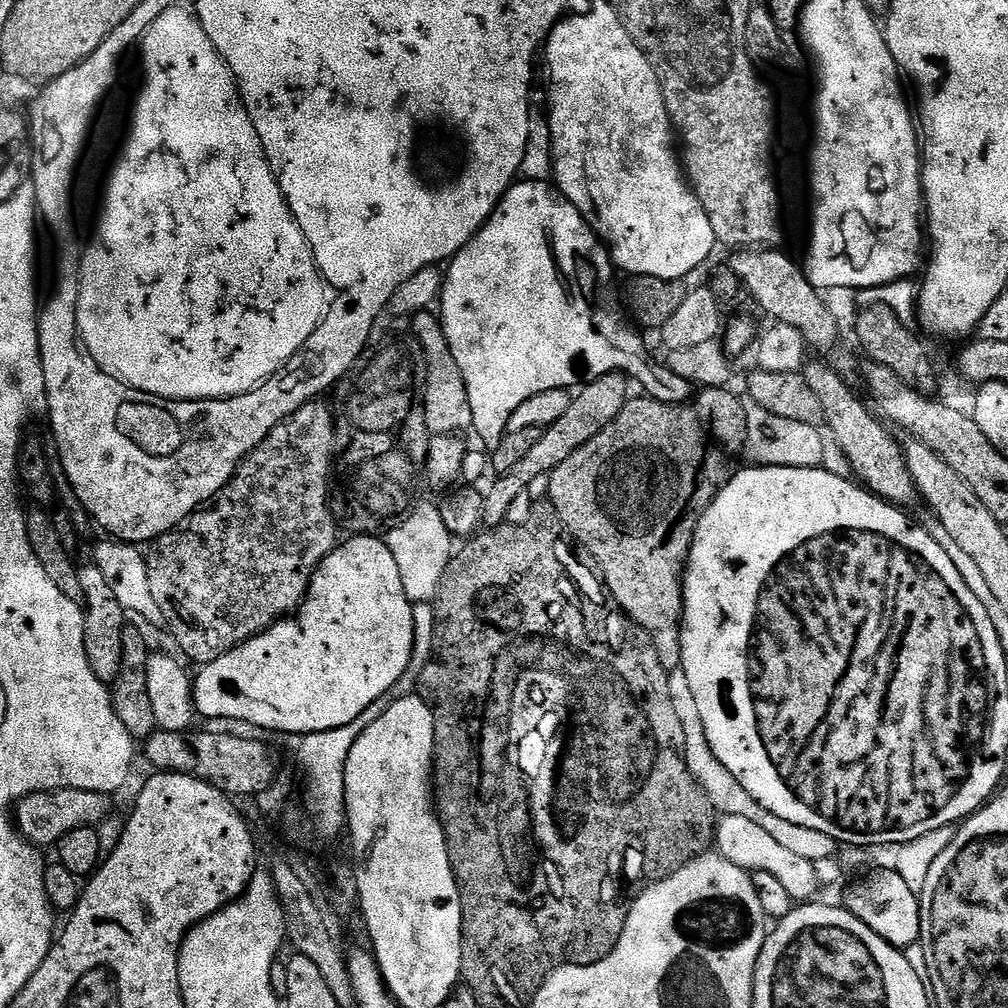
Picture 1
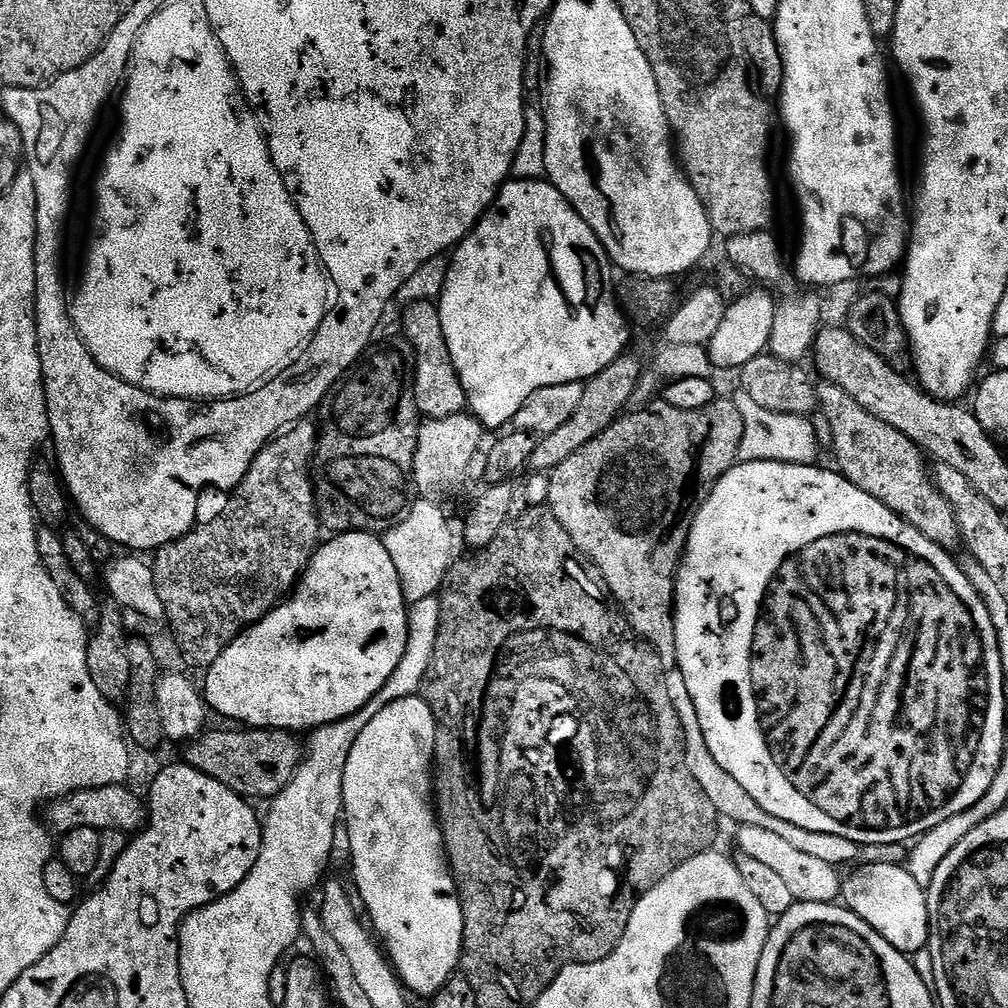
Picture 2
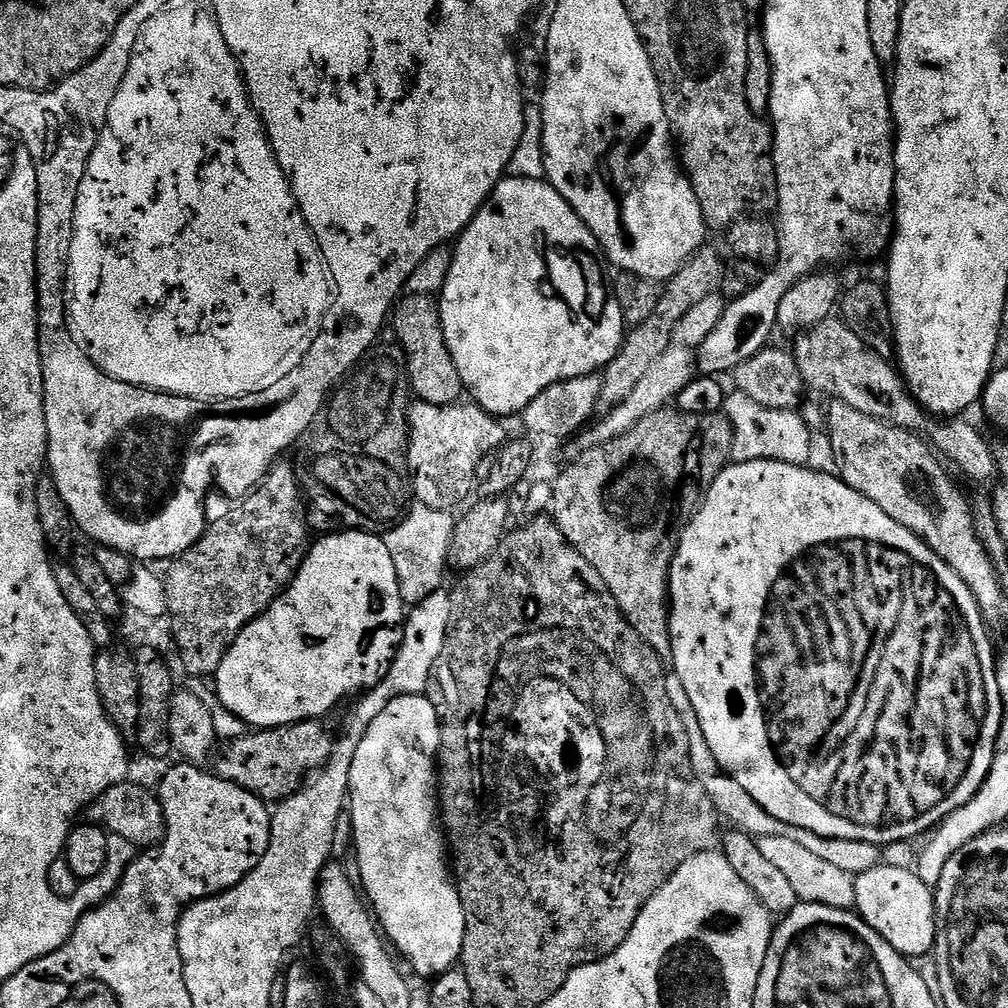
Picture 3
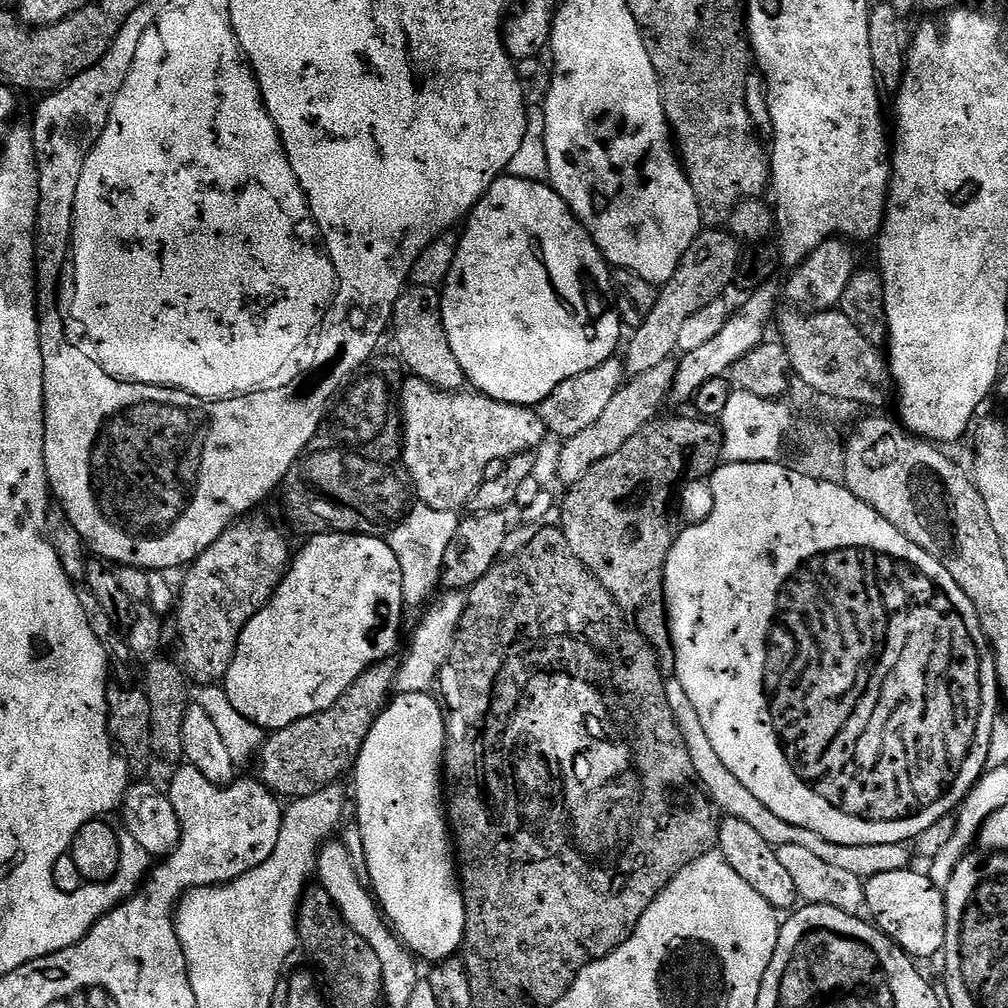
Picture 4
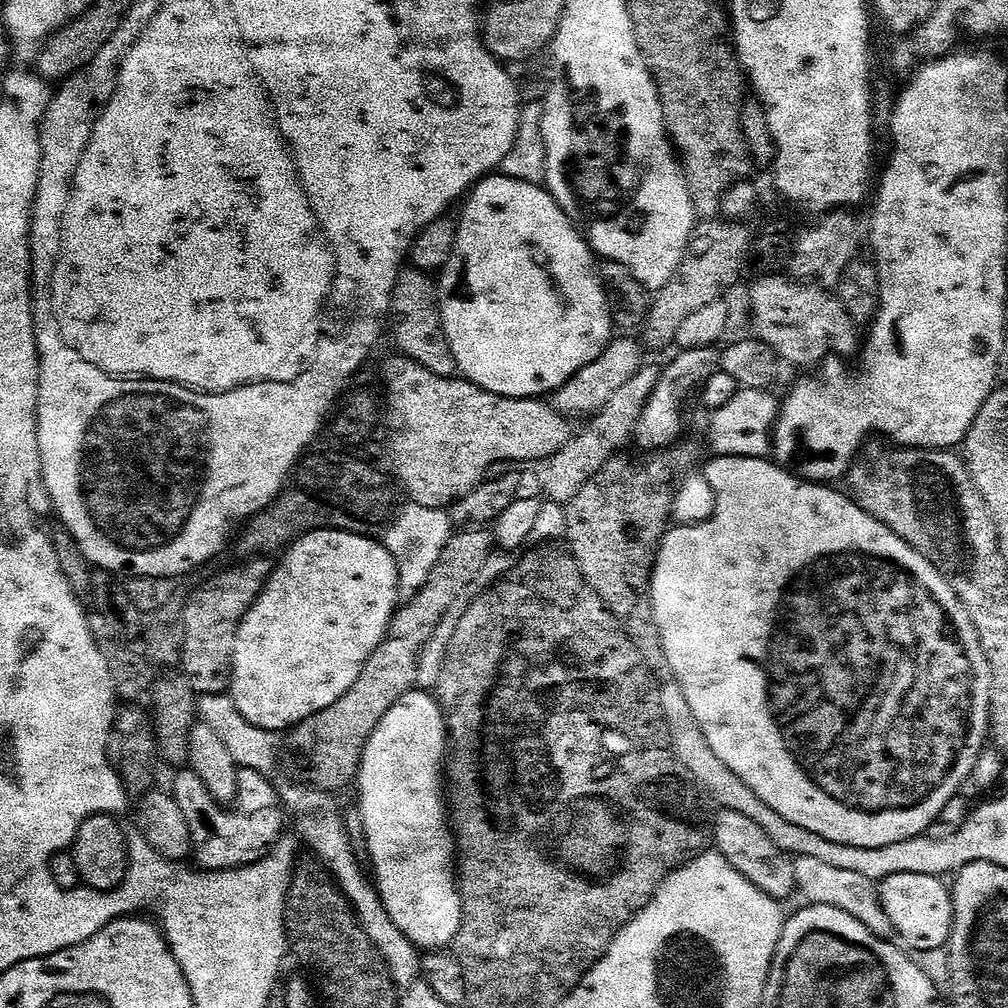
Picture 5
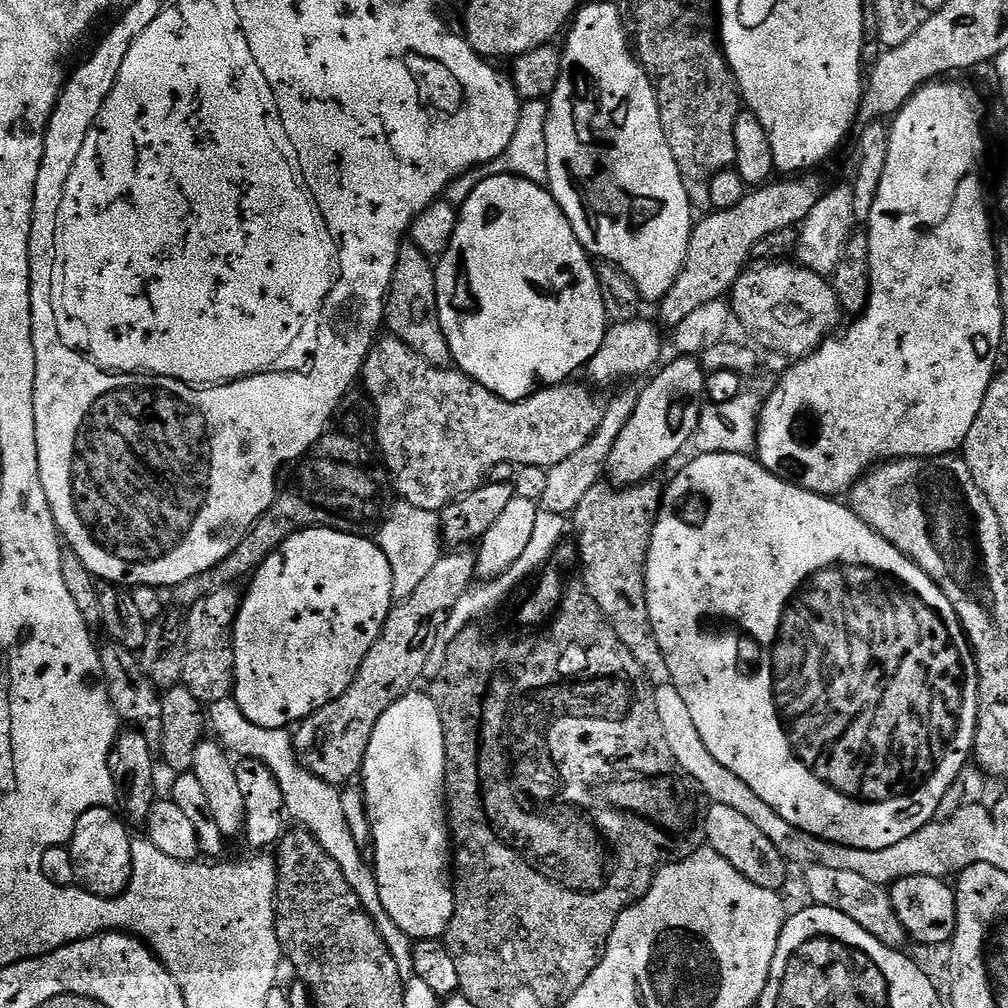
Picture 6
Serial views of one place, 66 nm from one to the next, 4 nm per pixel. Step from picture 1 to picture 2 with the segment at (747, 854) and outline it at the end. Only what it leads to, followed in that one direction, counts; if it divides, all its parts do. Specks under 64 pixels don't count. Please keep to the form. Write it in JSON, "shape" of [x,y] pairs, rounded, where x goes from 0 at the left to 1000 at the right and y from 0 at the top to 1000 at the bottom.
{"shape":[[[737,819],[730,829],[734,836],[734,845],[744,847],[751,855],[756,855],[763,863],[769,863],[776,871],[778,878],[788,886],[788,891],[795,897],[828,897],[835,889],[835,869],[832,869],[830,858],[815,855],[789,839],[782,838],[773,827],[765,823],[756,823],[756,819]]]}

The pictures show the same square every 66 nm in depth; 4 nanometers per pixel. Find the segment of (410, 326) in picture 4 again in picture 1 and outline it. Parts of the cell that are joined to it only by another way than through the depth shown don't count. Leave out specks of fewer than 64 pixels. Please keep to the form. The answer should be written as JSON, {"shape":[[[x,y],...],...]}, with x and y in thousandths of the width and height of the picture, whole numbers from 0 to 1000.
{"shape":[[[429,308],[416,310],[414,313],[408,314],[407,321],[408,332],[413,334],[421,348],[425,368],[421,384],[421,420],[425,422],[426,430],[436,433],[460,431],[460,428],[468,425],[466,391],[462,387],[458,367],[454,367],[454,359],[450,359],[450,351],[444,342],[436,313]]]}

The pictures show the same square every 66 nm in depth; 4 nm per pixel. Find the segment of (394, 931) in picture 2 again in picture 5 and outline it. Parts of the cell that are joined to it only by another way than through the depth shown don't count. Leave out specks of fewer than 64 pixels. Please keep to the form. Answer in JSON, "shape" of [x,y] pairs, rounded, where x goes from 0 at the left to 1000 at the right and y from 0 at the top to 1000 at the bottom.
{"shape":[[[410,685],[402,688],[375,716],[367,736],[361,741],[361,751],[357,757],[357,813],[361,816],[361,829],[365,832],[365,845],[369,848],[369,857],[373,860],[371,876],[376,884],[377,892],[381,894],[381,902],[387,911],[409,932],[410,937],[417,942],[440,942],[451,933],[456,916],[458,915],[458,899],[456,898],[456,882],[454,880],[454,861],[450,856],[450,830],[446,824],[446,810],[442,805],[442,790],[438,785],[438,763],[442,758],[442,711],[438,705],[434,691],[421,685]]]}

